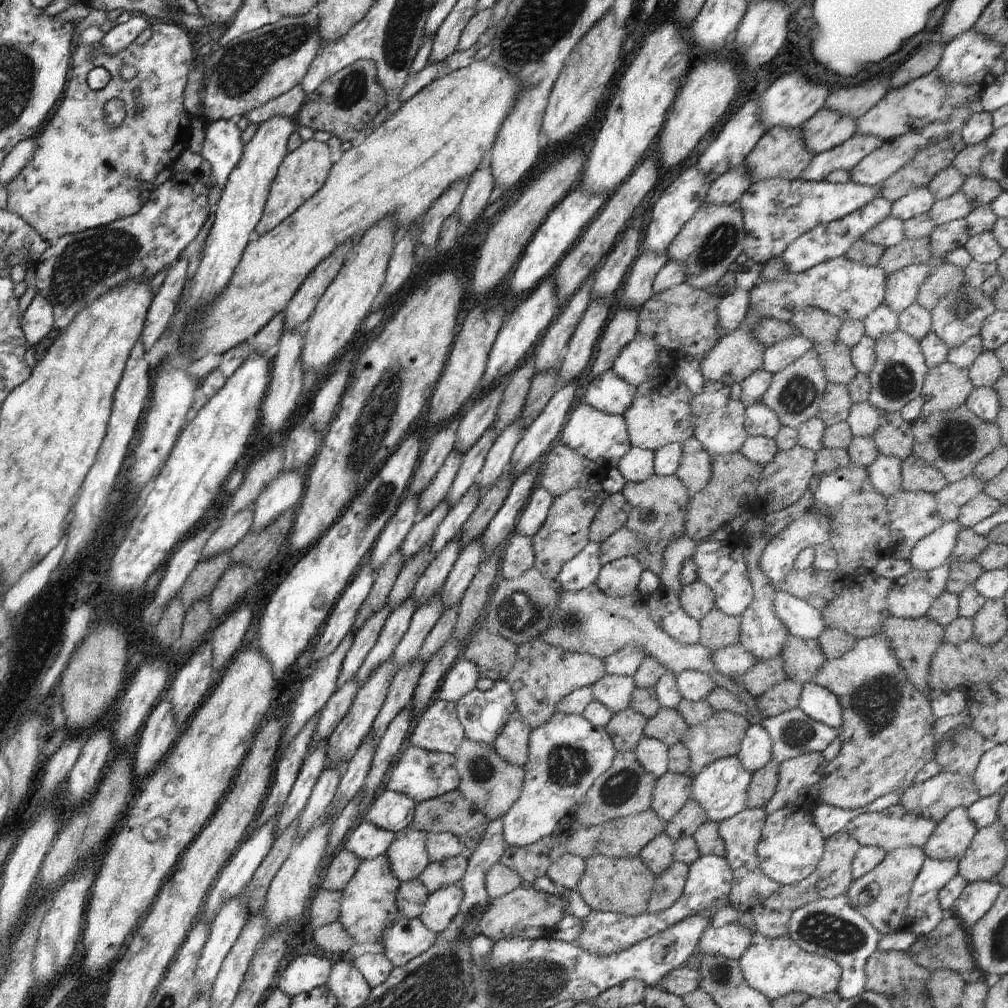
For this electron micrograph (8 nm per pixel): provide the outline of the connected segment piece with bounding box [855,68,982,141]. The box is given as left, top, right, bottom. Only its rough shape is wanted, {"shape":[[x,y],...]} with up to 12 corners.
{"shape":[[936,68],[888,90],[855,120],[890,141],[947,119],[980,86],[944,85]]}

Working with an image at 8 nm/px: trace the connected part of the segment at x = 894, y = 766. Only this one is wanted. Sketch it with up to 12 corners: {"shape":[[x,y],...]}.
{"shape":[[858,640],[812,683],[842,708],[822,804],[904,792],[936,718],[890,642]]}

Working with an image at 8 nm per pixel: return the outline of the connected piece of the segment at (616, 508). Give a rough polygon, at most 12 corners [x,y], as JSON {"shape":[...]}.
{"shape":[[620,492],[608,495],[590,526],[589,541],[625,527],[631,511]]}

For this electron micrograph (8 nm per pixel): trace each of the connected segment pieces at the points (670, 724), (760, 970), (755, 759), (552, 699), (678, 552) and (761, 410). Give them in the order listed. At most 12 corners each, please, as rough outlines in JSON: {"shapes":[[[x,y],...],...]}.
{"shapes":[[[662,707],[648,719],[644,735],[670,748],[682,742],[687,723]],[[789,936],[758,938],[737,962],[771,1002],[837,991],[836,962]],[[758,722],[736,757],[753,774],[773,760],[771,737]],[[537,638],[518,646],[505,682],[531,729],[574,689],[602,659]],[[688,536],[672,542],[659,576],[667,591],[682,591],[680,572],[693,558],[696,542]],[[763,403],[745,408],[749,437],[776,439],[783,425]]]}

